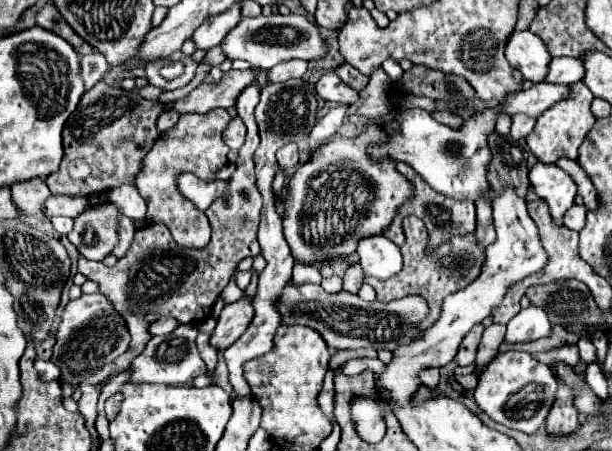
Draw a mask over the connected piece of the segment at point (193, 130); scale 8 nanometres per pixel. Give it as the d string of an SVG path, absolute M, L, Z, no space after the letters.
M216 108L206 114L180 114L178 122L160 134L144 158L144 166L136 178L136 188L148 204L146 220L164 222L178 246L204 248L210 242L210 224L206 214L180 194L176 178L184 172L192 172L202 180L216 180L218 170L228 164L230 148L222 140L222 132L226 130L228 122L230 114L224 108Z

